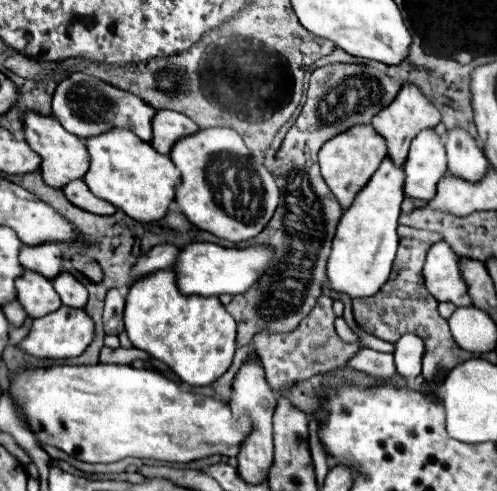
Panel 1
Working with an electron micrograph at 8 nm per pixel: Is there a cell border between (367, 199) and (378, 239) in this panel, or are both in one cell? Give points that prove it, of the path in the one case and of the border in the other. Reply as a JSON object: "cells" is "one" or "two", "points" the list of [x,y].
{"cells":"one","points":[[378,219]]}

